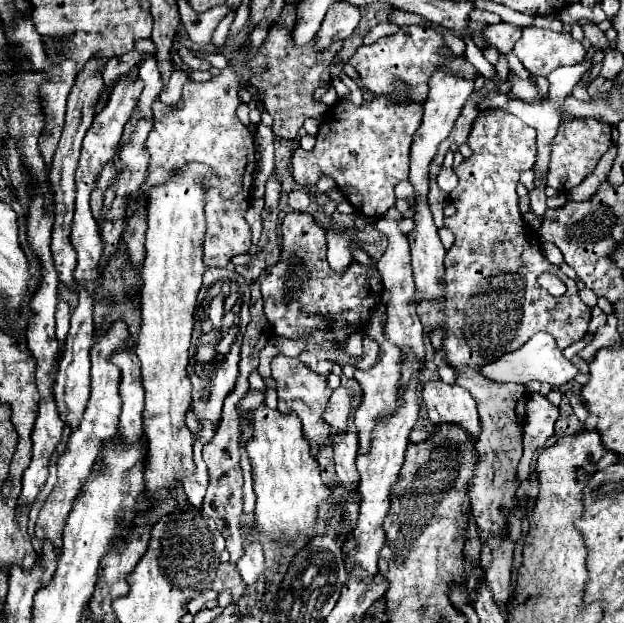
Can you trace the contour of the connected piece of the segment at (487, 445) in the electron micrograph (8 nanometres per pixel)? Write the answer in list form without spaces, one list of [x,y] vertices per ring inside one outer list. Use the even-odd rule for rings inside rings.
[[[489,109],[475,119],[467,145],[473,155],[455,169],[459,185],[449,195],[457,213],[445,219],[445,227],[455,235],[455,243],[445,255],[445,305],[433,307],[433,303],[419,303],[417,315],[421,315],[421,323],[433,327],[433,331],[445,331],[443,351],[447,361],[459,371],[457,385],[473,395],[479,409],[481,435],[475,443],[477,463],[473,479],[469,481],[469,499],[483,541],[480,564],[485,568],[485,581],[497,605],[505,607],[511,595],[509,585],[515,547],[509,539],[509,515],[515,509],[515,491],[519,487],[517,465],[523,451],[521,423],[525,419],[525,401],[529,395],[525,385],[493,383],[481,377],[477,365],[481,367],[493,357],[519,349],[537,331],[549,333],[557,341],[557,347],[565,349],[585,337],[591,311],[579,299],[575,279],[569,279],[559,267],[545,259],[539,233],[525,225],[517,207],[515,189],[519,175],[535,165],[535,129],[507,111]],[[545,271],[559,275],[567,283],[569,289],[563,297],[553,297],[539,287],[537,277]],[[525,315],[529,315],[529,323],[523,323]]]

